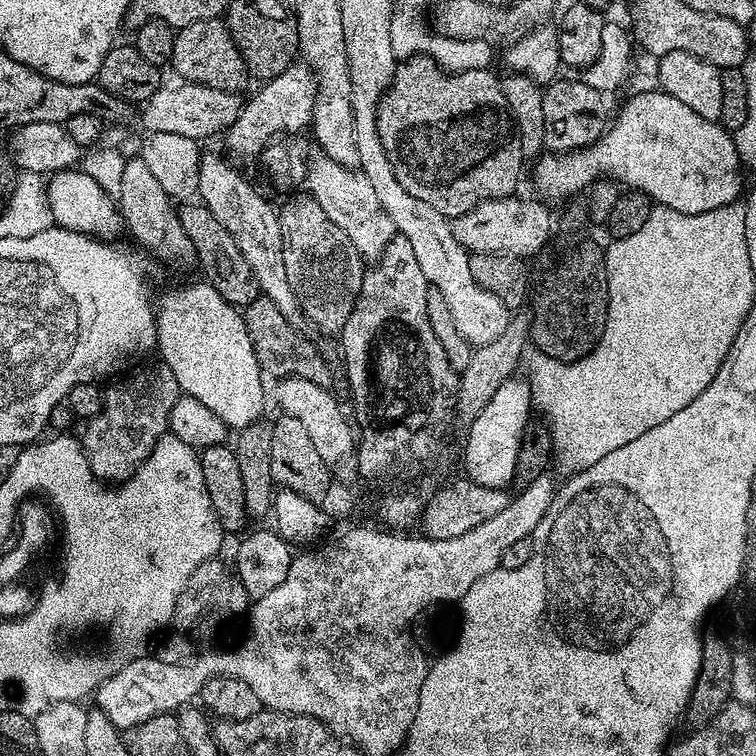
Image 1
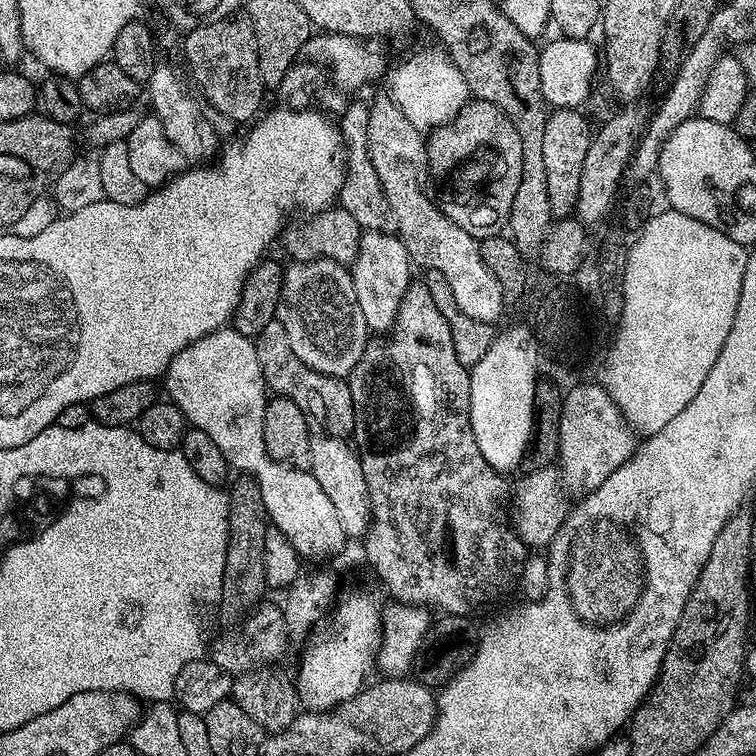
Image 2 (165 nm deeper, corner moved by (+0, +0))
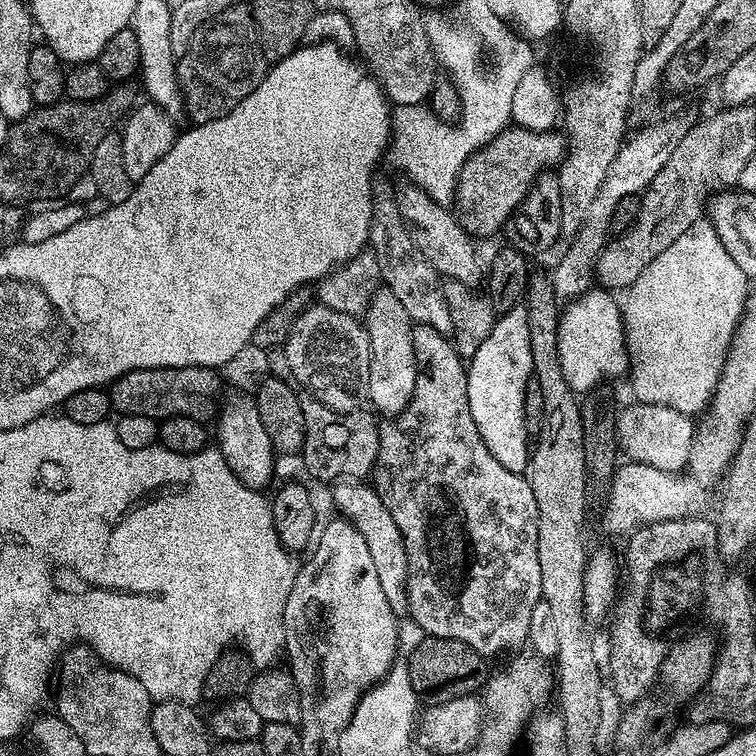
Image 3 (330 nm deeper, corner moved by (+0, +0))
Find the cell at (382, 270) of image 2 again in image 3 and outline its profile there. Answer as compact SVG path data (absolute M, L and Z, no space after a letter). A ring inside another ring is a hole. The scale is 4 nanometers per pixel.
M386 287L374 294L374 298L366 313L366 327L370 338L370 386L368 387L368 400L371 407L381 417L395 418L406 410L408 404L413 403L418 392L418 369L416 367L416 355L414 354L414 327L412 319L402 310L402 302L394 298L394 294Z

